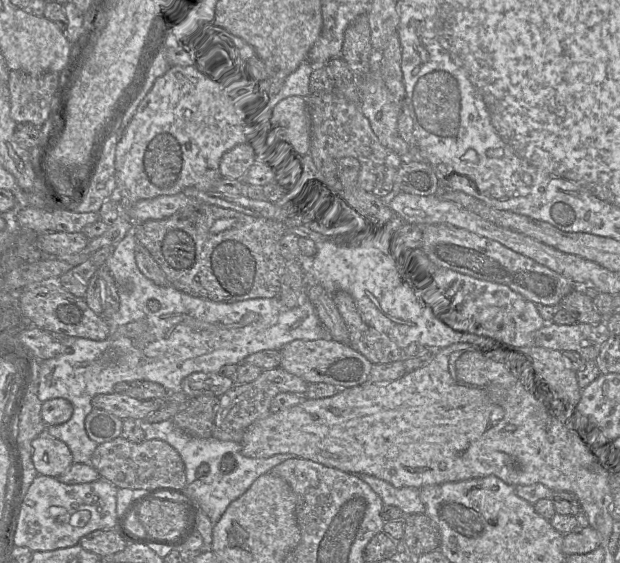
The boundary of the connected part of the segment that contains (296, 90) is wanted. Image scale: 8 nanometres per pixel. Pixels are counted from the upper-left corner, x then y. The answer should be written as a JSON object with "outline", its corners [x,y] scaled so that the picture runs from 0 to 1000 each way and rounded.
{"outline":[[[489,110],[474,128],[465,133],[450,151],[445,163],[426,187],[415,187],[419,233],[429,236],[431,217],[442,192],[466,172],[495,174],[500,169],[498,146],[505,119]]]}

